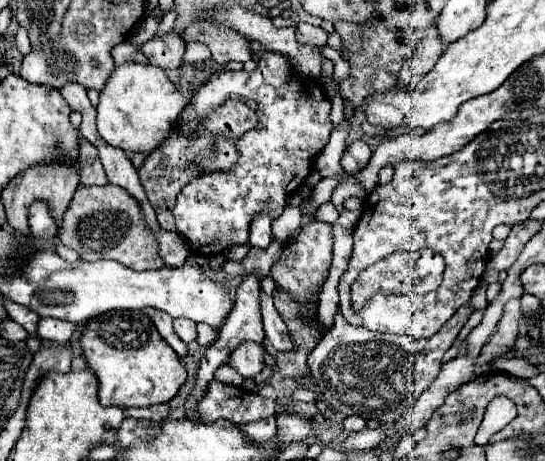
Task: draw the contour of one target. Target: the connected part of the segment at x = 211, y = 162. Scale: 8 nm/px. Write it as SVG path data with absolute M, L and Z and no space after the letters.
M228 99L220 109L216 109L198 129L196 137L186 137L180 131L174 131L168 141L152 151L144 165L140 167L140 183L148 195L150 205L156 211L158 223L166 231L178 231L174 225L174 215L172 209L176 205L176 195L178 191L194 177L206 171L216 171L216 169L230 169L238 161L238 149L234 147L234 141L244 135L250 129L260 129L258 125L258 115L252 107L248 107L240 99Z

